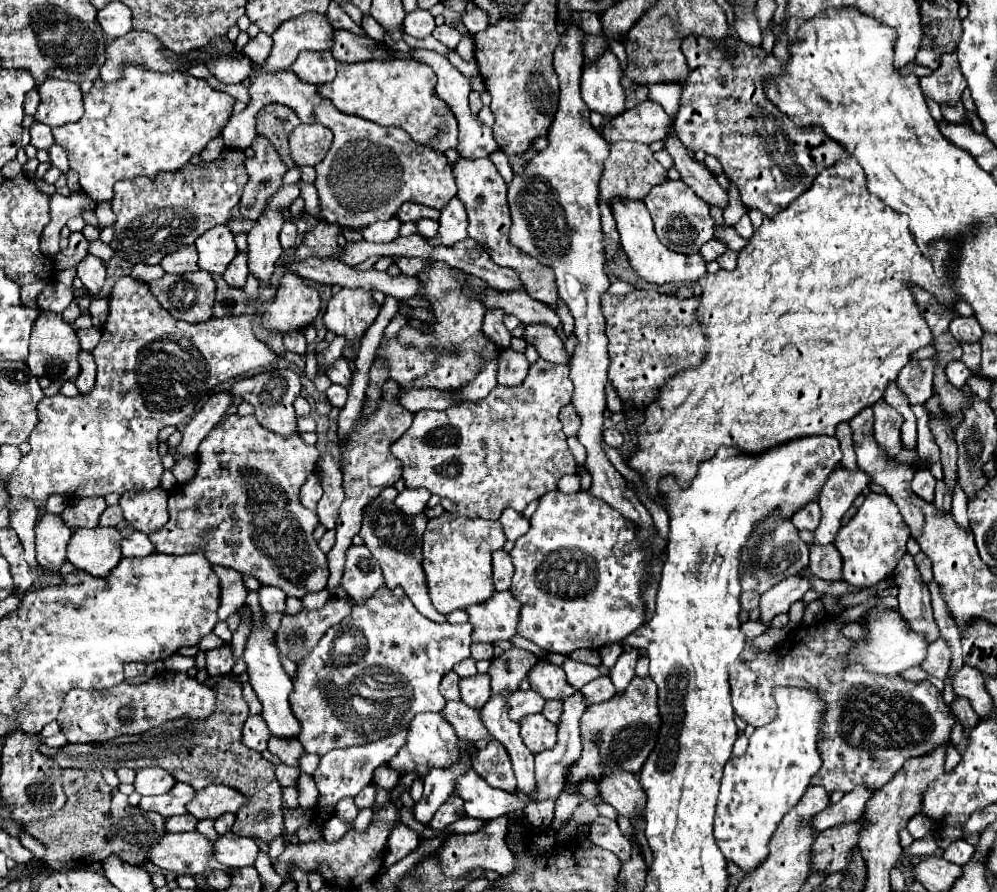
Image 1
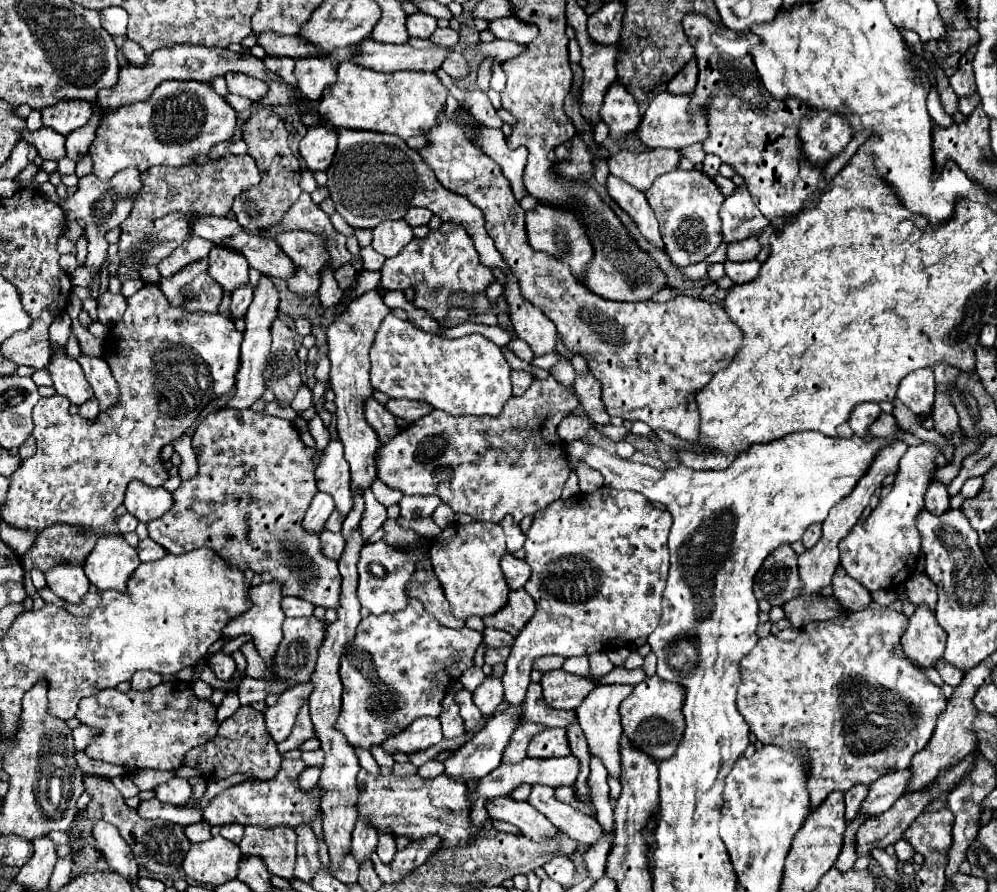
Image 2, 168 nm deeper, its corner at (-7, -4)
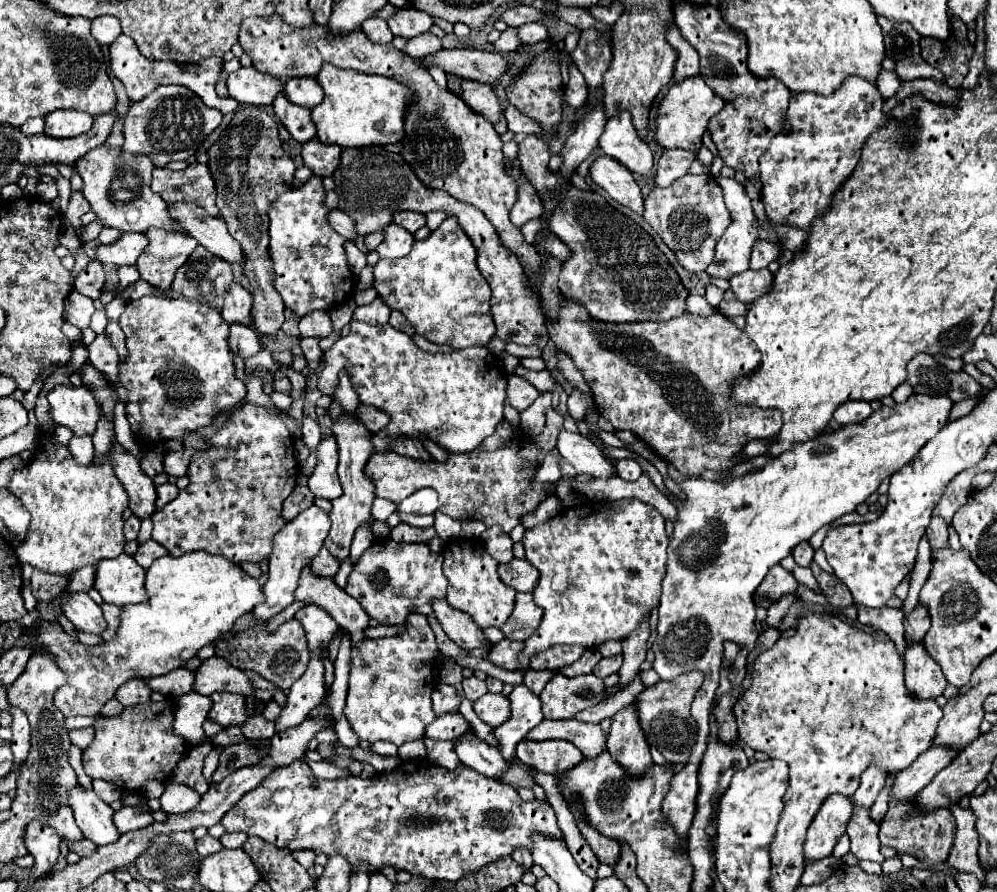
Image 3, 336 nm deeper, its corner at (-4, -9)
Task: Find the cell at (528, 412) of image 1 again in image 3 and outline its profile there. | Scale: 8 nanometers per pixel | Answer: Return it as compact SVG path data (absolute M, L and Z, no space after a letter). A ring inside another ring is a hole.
M503 420L495 434L485 438L483 444L469 454L449 454L447 462L419 462L407 456L389 452L373 454L365 464L365 474L373 480L375 496L399 504L405 496L411 496L419 488L433 488L439 492L439 510L455 520L469 516L481 520L485 526L501 526L503 532L511 532L519 518L533 512L541 500L545 500L549 484L533 484L533 470L519 458L519 434Z

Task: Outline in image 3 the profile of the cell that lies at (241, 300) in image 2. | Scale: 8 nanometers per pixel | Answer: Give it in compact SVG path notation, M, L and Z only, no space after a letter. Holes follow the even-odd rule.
M233 324L231 334L229 334L229 348L233 354L239 354L245 360L249 356L255 356L261 350L261 342L251 328Z

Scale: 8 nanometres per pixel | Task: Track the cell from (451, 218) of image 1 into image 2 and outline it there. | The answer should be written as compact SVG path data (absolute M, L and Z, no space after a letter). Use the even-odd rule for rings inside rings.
M442 225L436 231L430 231L426 237L418 239L414 237L400 255L386 259L382 267L382 287L388 289L400 289L414 287L414 305L426 309L432 313L432 317L440 323L444 323L444 315L448 311L446 297L452 291L466 291L466 293L484 293L488 283L494 281L490 267L484 267L478 259L476 247L472 243L472 237L466 235L464 227L460 225Z

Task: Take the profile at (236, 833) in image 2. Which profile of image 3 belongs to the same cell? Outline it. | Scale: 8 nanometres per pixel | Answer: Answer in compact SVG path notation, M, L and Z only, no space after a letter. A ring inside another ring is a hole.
M227 832L227 834L221 836L221 844L223 844L225 848L241 848L247 838L249 838L249 836L247 836L245 832L233 832L233 834Z

